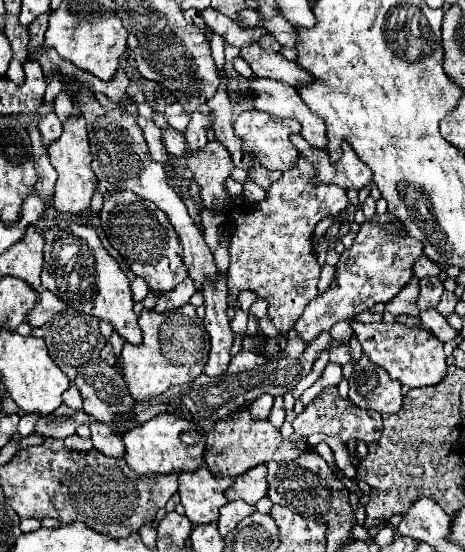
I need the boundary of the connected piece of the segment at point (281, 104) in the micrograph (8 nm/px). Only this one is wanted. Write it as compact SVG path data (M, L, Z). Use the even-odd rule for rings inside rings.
M231 78L227 82L227 94L229 94L229 100L231 100L235 112L243 112L243 110L265 110L267 114L271 114L275 118L293 118L293 120L297 120L303 126L301 136L313 148L327 148L327 134L325 134L325 122L323 122L323 118L315 116L307 108L307 104L301 100L299 92L293 86L289 86L285 82L277 82L277 80Z

